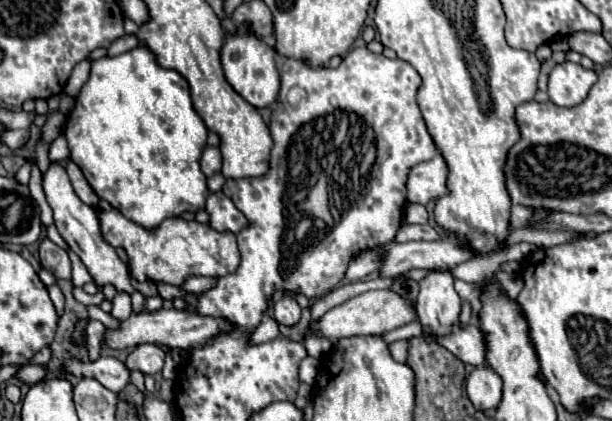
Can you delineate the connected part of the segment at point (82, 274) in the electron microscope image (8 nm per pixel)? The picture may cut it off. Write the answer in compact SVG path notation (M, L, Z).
M68 251L68 255L70 255L70 261L72 261L72 281L74 281L74 285L82 287L84 283L92 283L94 279L88 273L88 269L84 267L84 263L80 261L80 257L76 253L72 253L72 251Z

